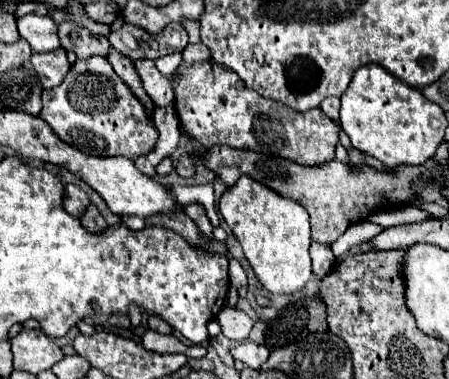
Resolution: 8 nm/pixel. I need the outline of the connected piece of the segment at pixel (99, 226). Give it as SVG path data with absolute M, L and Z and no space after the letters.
M89 205L89 207L85 209L85 213L83 213L83 217L79 217L79 219L81 219L83 227L85 227L85 229L89 229L89 231L93 231L93 233L103 231L103 229L107 227L107 223L105 223L103 215L99 213L99 209L97 209L95 205Z

